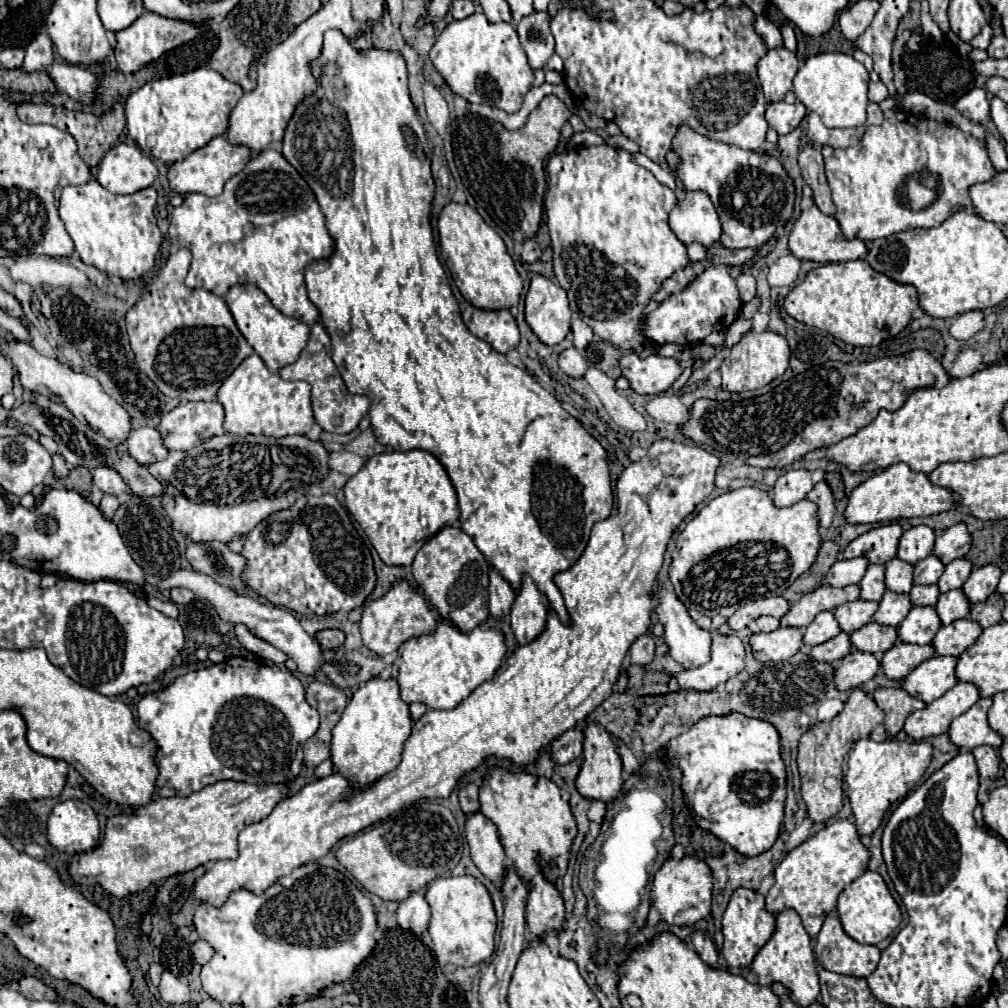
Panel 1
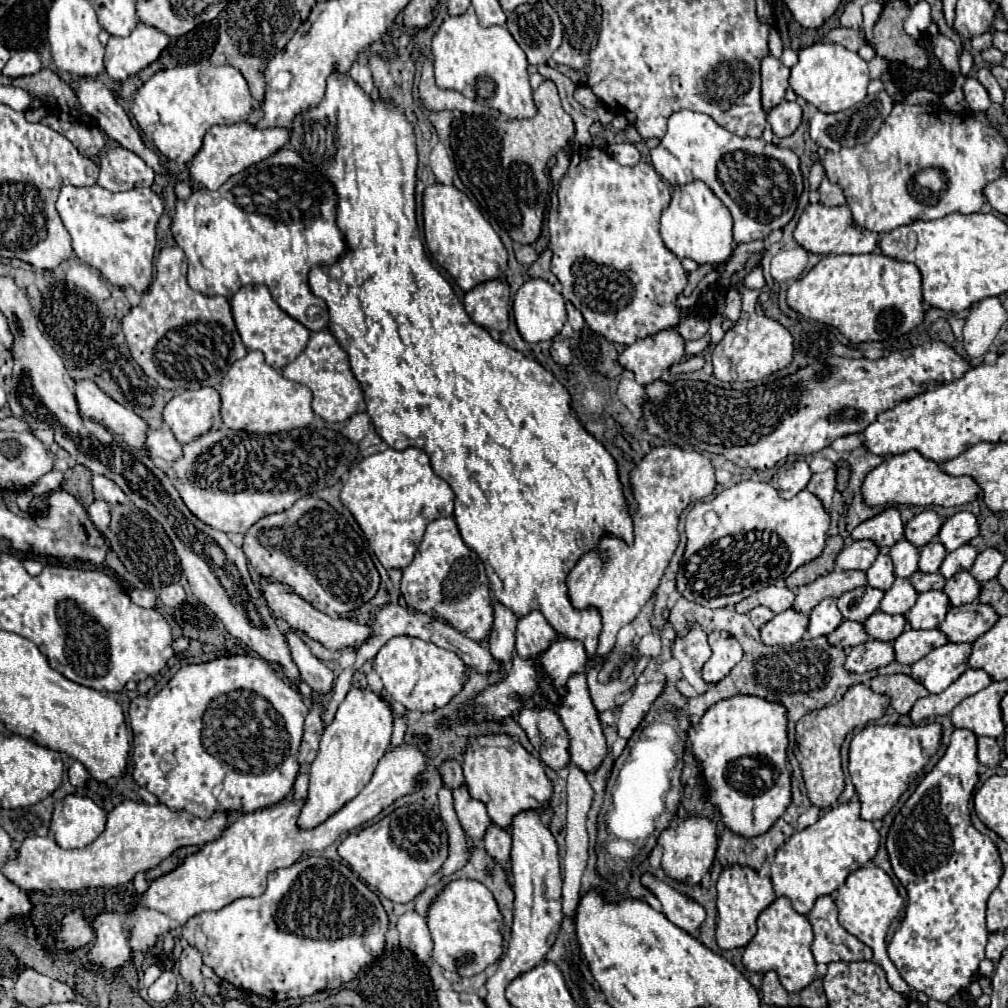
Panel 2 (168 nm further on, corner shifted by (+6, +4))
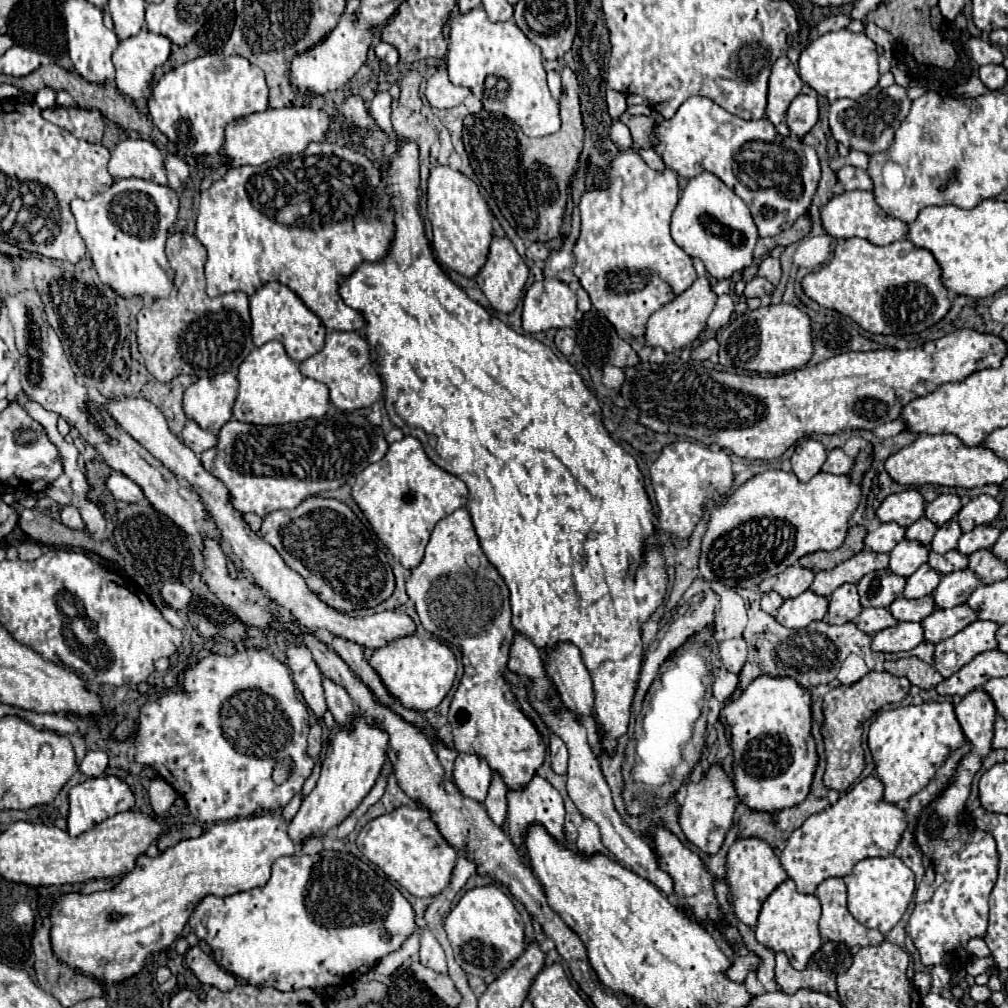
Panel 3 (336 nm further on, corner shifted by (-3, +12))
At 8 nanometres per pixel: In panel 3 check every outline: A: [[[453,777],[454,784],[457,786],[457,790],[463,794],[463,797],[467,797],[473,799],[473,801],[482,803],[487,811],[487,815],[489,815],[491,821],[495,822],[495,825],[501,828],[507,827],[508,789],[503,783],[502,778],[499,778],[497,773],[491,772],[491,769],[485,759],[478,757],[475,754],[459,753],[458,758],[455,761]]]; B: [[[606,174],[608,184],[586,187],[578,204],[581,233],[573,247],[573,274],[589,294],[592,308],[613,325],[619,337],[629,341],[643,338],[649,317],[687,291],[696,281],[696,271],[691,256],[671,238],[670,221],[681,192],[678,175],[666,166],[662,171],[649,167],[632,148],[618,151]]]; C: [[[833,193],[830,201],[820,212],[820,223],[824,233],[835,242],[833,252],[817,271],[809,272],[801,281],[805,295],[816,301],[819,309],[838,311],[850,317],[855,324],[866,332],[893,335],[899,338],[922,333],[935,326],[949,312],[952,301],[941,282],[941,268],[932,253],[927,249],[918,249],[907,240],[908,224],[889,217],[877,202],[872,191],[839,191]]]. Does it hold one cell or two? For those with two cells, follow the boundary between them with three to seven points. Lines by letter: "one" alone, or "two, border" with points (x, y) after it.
A: two, border (492, 772), (486, 797), (482, 804)
B: one
C: two, border (905, 238), (881, 245), (874, 244), (858, 236), (834, 241)

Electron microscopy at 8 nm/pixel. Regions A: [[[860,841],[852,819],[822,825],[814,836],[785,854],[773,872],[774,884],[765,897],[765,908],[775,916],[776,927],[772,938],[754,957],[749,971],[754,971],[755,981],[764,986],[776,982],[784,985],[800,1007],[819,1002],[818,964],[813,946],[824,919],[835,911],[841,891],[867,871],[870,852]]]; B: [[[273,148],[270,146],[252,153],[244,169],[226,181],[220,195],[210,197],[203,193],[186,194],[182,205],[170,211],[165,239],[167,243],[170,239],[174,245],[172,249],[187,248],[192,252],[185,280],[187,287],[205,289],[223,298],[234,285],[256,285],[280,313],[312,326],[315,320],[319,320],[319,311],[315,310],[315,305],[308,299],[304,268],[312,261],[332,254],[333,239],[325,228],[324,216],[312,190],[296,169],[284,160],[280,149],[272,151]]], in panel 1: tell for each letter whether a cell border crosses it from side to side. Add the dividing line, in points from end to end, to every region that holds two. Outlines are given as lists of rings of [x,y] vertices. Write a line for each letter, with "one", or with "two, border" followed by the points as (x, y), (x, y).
A: two, border (774, 915), (785, 908), (791, 908), (797, 914), (801, 925), (813, 941)
B: one

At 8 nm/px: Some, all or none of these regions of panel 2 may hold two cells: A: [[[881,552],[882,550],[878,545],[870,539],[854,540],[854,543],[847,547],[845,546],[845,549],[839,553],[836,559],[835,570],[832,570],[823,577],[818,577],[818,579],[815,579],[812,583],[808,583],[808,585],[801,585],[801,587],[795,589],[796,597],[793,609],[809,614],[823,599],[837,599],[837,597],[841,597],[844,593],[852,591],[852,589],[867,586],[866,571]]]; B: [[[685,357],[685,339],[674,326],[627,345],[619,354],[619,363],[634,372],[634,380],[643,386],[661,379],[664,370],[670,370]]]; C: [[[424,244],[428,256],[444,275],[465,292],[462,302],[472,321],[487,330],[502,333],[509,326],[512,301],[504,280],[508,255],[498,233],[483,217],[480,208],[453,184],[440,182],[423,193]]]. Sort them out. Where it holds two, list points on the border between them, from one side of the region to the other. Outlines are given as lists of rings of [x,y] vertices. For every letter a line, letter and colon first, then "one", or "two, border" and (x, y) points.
A: two, border (835, 569), (860, 569), (865, 572)
B: one
C: two, border (503, 278), (484, 280), (465, 292)

